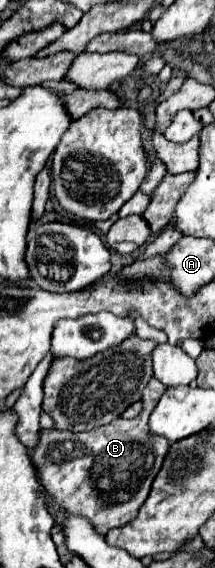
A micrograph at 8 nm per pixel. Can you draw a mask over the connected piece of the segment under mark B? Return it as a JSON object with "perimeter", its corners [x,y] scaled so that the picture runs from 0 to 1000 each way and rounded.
{"perimeter":[[[712,667],[684,681],[693,685],[665,688],[665,724],[628,738],[581,741],[544,734],[479,752],[386,762],[265,755],[191,759],[191,776],[144,794],[181,847],[209,857],[237,889],[405,910],[479,942],[637,910],[786,790],[767,769],[712,766],[702,773],[684,748],[693,724],[767,692],[767,678]]]}

